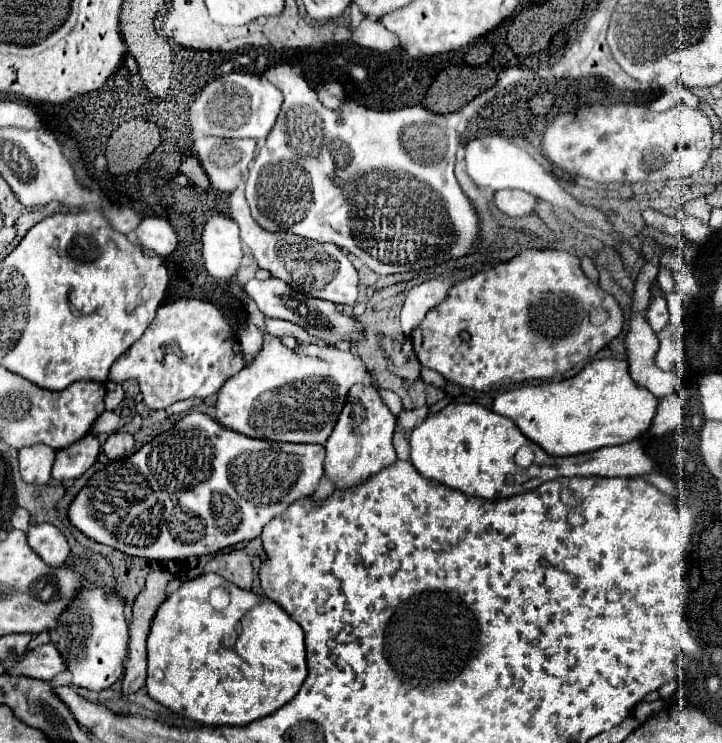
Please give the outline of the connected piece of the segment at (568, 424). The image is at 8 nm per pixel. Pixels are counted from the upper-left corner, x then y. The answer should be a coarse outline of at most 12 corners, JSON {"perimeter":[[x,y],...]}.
{"perimeter":[[626,359],[492,405],[554,457],[630,443],[658,399]]}

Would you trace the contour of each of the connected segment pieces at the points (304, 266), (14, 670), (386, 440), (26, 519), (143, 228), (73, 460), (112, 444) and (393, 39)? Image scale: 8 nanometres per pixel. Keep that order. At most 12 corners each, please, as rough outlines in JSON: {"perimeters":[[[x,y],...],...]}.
{"perimeters":[[[242,189],[228,199],[260,269],[340,305],[358,299],[358,271],[332,243],[266,231]],[[54,643],[26,651],[8,675],[50,681],[64,671]],[[370,385],[350,387],[326,447],[338,489],[396,461],[396,417]],[[16,507],[10,522],[14,528],[27,532],[31,516]],[[150,215],[136,241],[162,259],[178,245],[174,225]],[[94,433],[56,451],[52,477],[76,479],[100,453]],[[112,433],[104,443],[110,459],[124,459],[134,451],[130,433]],[[370,19],[352,29],[352,41],[380,53],[396,51],[392,31]]]}

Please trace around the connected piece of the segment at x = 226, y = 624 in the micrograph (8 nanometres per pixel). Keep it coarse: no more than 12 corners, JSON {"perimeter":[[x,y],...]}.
{"perimeter":[[216,573],[148,635],[148,695],[248,725],[306,679],[300,625]]}

